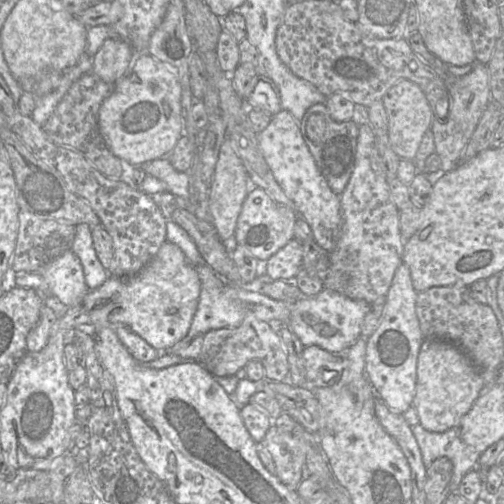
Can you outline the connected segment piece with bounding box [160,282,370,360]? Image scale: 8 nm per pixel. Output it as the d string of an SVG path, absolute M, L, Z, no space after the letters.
M224 282L222 286L202 287L198 307L188 334L167 351L160 353L176 355L186 360L197 360L207 332L221 328L237 328L242 324L247 313L253 313L258 319L275 324L275 327L288 327L300 339L304 347L316 345L331 353L339 353L347 351L361 337L361 325L369 307L370 303L365 300L351 299L327 288L312 297L302 296L296 301L279 301L264 295L259 290L251 290L248 286Z

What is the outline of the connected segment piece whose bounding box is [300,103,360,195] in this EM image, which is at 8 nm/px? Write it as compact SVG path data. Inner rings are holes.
M317 103L308 108L300 121L302 136L315 160L316 166L326 179L332 191L338 195L341 195L344 191L353 171L359 126L360 125L353 120L344 122L336 122L333 120L325 103ZM312 114L321 114L326 120L326 132L321 143L313 143L306 134L306 122Z

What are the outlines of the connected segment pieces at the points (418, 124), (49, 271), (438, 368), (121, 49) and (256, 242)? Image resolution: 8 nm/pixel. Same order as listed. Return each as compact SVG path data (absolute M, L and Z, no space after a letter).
M402 79L381 100L388 116L388 136L394 152L401 159L414 160L422 138L434 120L425 93L416 83Z
M71 249L51 261L41 271L50 294L57 297L67 307L78 304L89 291L79 258Z
M425 338L417 361L413 406L419 424L429 432L442 433L457 425L484 390L484 380L470 356L453 342Z
M109 37L92 57L92 72L107 83L114 83L127 71L133 52L126 41Z
M251 186L237 219L233 244L247 248L260 262L266 262L294 238L297 217L294 209L276 202L265 190Z

